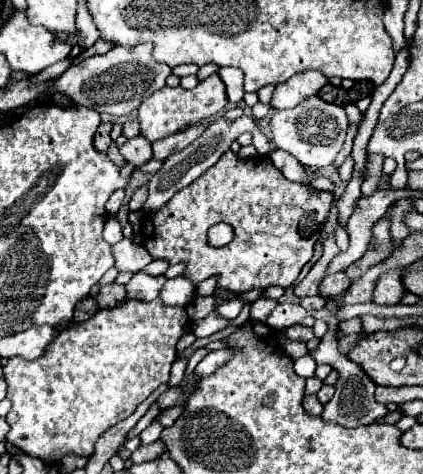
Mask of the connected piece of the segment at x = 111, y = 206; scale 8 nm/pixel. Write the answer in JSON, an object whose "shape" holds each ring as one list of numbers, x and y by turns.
{"shape":[[123,189,113,191,113,193,111,193,111,197,109,197,109,201,105,203,105,209,107,209,111,215,115,215,115,213,119,211,121,203,123,203,123,197,125,197,125,191,123,191]]}

